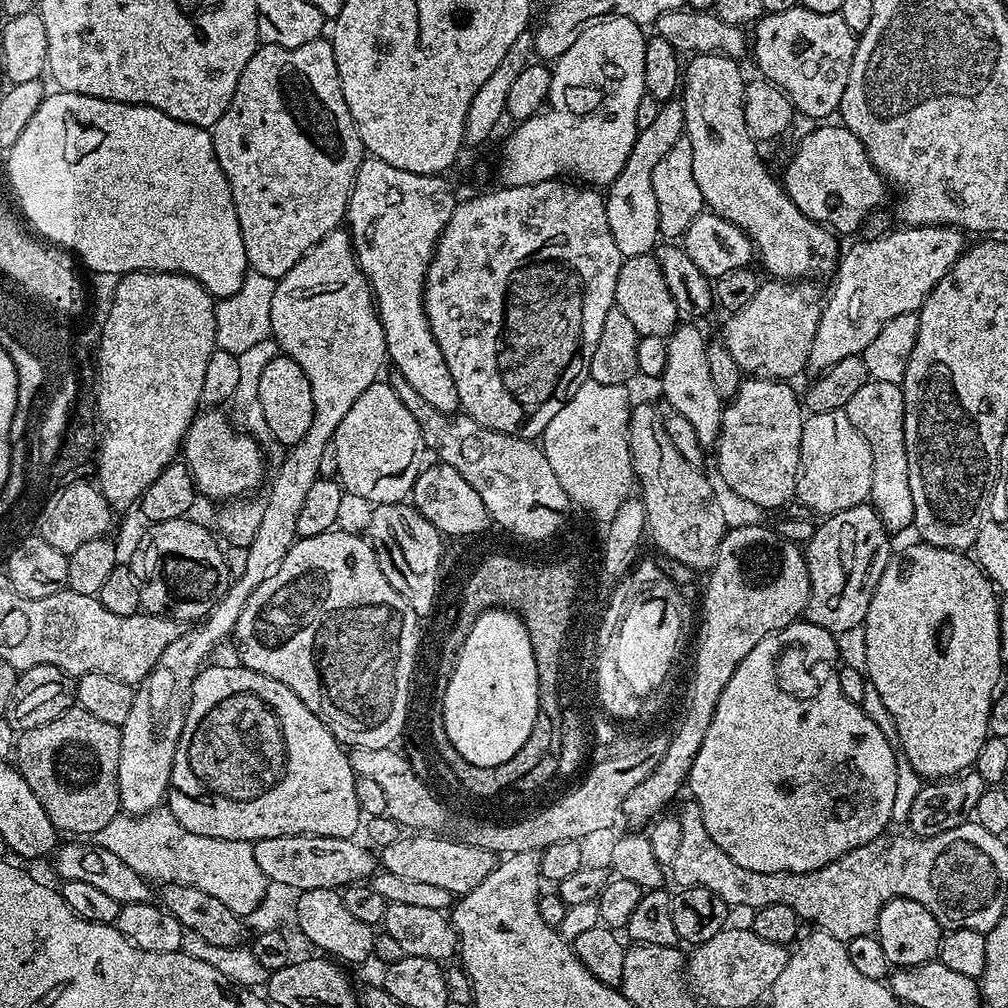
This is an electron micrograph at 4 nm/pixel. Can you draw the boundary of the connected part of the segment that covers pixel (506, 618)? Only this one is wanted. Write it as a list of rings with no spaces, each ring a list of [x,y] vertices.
[[[503,607],[489,608],[481,613],[465,636],[446,688],[448,698],[443,704],[446,734],[454,750],[458,750],[458,754],[462,754],[466,762],[486,769],[488,766],[507,762],[522,749],[522,744],[529,738],[534,727],[535,716],[541,712],[538,676],[530,634],[527,633],[527,626],[521,617]]]

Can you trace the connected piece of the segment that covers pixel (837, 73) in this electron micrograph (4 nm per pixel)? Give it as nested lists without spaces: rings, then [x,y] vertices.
[[[799,6],[781,12],[769,12],[756,21],[754,31],[756,37],[754,35],[751,37],[750,52],[753,57],[756,55],[756,64],[760,67],[759,75],[781,88],[799,115],[801,112],[804,116],[813,116],[816,122],[831,117],[828,115],[831,112],[833,115],[842,102],[858,39],[857,33],[852,32],[850,26],[846,26],[839,12],[818,14],[814,10],[806,10]]]

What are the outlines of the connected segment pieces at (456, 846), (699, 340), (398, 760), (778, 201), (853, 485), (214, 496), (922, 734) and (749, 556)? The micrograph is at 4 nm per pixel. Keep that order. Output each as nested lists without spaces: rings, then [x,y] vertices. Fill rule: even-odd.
[[[426,834],[402,836],[394,844],[381,849],[381,865],[385,871],[399,877],[433,883],[434,886],[450,890],[454,896],[464,895],[478,886],[483,878],[493,871],[496,865],[495,853],[474,847],[472,844],[465,844],[462,840],[452,842],[442,837]]]
[[[681,323],[667,341],[668,357],[662,375],[663,399],[670,406],[674,406],[674,410],[678,410],[678,414],[682,414],[682,418],[686,418],[690,426],[694,426],[698,442],[708,450],[720,437],[722,401],[718,390],[714,390],[714,382],[710,379],[710,366],[706,363],[706,336],[692,324],[695,323]]]
[[[353,748],[348,752],[348,761],[352,764],[357,777],[371,778],[386,793],[387,815],[400,824],[404,830],[423,830],[428,834],[439,833],[440,827],[448,820],[449,809],[436,804],[426,790],[426,782],[415,773],[407,756],[393,748],[366,750]],[[410,828],[410,829],[408,829]]]
[[[717,52],[696,54],[687,61],[682,72],[682,103],[684,106],[684,130],[694,150],[694,182],[702,190],[705,205],[711,211],[734,222],[749,238],[758,260],[764,263],[769,277],[789,282],[800,282],[811,272],[835,273],[836,265],[842,255],[842,248],[836,245],[837,237],[825,225],[806,218],[798,206],[784,192],[784,185],[768,173],[764,160],[760,157],[758,141],[746,130],[744,121],[744,85],[746,76],[740,73],[735,59],[719,56]]]
[[[813,412],[805,415],[796,500],[804,503],[809,513],[817,512],[817,517],[823,518],[865,503],[871,497],[873,480],[874,458],[870,454],[870,446],[845,412]]]
[[[220,410],[201,411],[192,420],[184,435],[182,460],[192,471],[192,481],[201,493],[215,502],[227,502],[233,498],[252,494],[264,480],[264,456],[260,453],[261,441],[247,432],[238,431],[235,424]]]
[[[915,542],[909,548],[904,548],[889,556],[886,570],[882,570],[882,578],[874,590],[874,598],[870,598],[870,610],[866,610],[866,618],[862,625],[864,641],[866,642],[866,666],[864,672],[871,688],[878,690],[878,698],[882,698],[882,706],[890,714],[890,718],[896,727],[894,736],[898,741],[899,751],[903,759],[925,781],[944,780],[947,776],[956,776],[960,772],[969,771],[975,765],[978,758],[978,750],[988,740],[988,715],[994,697],[1001,687],[1002,676],[1000,667],[1000,639],[998,638],[998,592],[991,580],[985,576],[979,564],[971,555],[964,552],[946,550],[938,546],[930,546],[923,542]]]
[[[760,524],[729,527],[720,543],[716,562],[707,576],[704,617],[700,620],[700,626],[698,622],[698,631],[694,636],[696,665],[692,668],[688,705],[684,708],[684,717],[672,741],[663,745],[652,773],[642,778],[630,794],[626,794],[622,816],[632,826],[647,825],[653,818],[659,817],[663,813],[660,811],[679,794],[680,787],[683,789],[687,785],[692,760],[702,746],[702,738],[706,738],[706,730],[710,730],[710,722],[726,682],[734,678],[734,670],[742,658],[746,658],[746,654],[750,654],[762,638],[781,632],[805,615],[808,596],[812,593],[804,548],[782,539],[771,527],[763,528]]]

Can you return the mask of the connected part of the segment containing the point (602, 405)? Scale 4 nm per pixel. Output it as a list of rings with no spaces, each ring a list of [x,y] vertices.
[[[591,378],[577,383],[568,401],[550,418],[550,426],[546,426],[542,437],[542,449],[554,475],[560,484],[560,492],[568,495],[574,503],[601,522],[607,522],[618,514],[618,506],[629,499],[628,492],[634,488],[634,473],[632,470],[632,455],[628,441],[628,428],[632,424],[633,401],[628,401],[629,389],[623,384],[603,384],[594,382]]]

